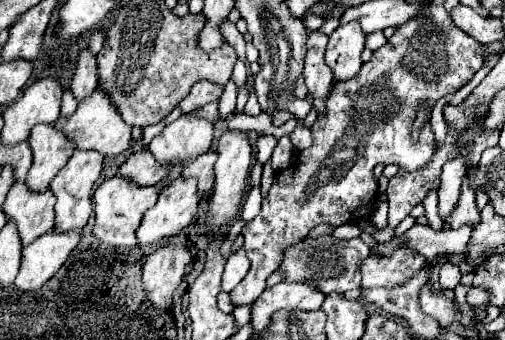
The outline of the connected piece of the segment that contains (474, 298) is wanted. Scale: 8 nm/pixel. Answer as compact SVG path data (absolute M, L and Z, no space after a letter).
M469 288L465 300L467 300L467 304L471 304L471 306L487 304L487 302L489 302L489 292L485 292L485 288Z

